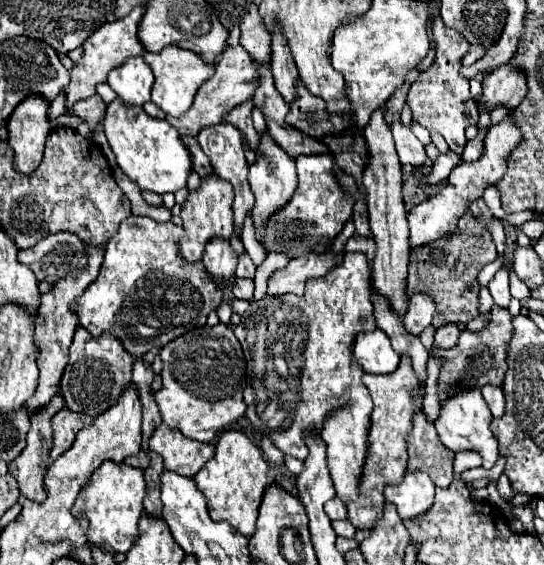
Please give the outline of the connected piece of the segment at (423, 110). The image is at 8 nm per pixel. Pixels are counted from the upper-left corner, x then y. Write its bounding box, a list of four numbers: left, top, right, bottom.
[406,18,478,154]

